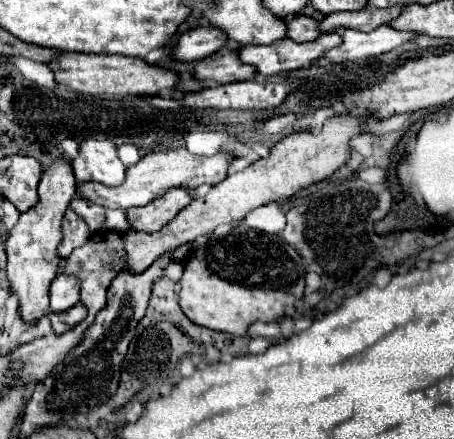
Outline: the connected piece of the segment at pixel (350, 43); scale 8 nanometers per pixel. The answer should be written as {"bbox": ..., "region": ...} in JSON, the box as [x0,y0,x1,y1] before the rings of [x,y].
{"bbox":[320,26,416,64],"region":[[[378,26],[372,32],[358,32],[358,30],[344,30],[342,32],[342,44],[326,50],[320,60],[328,64],[344,64],[344,62],[360,62],[370,56],[380,56],[408,40],[412,40],[416,34],[398,32],[390,26]]]}

